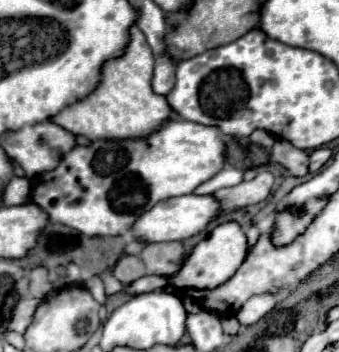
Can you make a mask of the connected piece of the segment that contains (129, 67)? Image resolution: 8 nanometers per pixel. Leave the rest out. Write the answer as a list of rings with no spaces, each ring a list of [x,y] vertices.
[[[132,25],[124,53],[102,63],[98,85],[82,99],[66,105],[50,121],[68,129],[74,135],[92,139],[128,139],[132,135],[150,135],[166,121],[170,107],[164,97],[152,93],[150,79],[154,71],[154,53],[150,51],[142,31]]]

